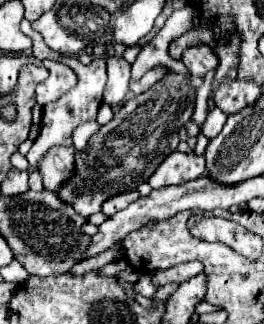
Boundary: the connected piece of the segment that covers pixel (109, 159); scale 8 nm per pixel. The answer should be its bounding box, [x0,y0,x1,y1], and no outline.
[60,71,196,217]

